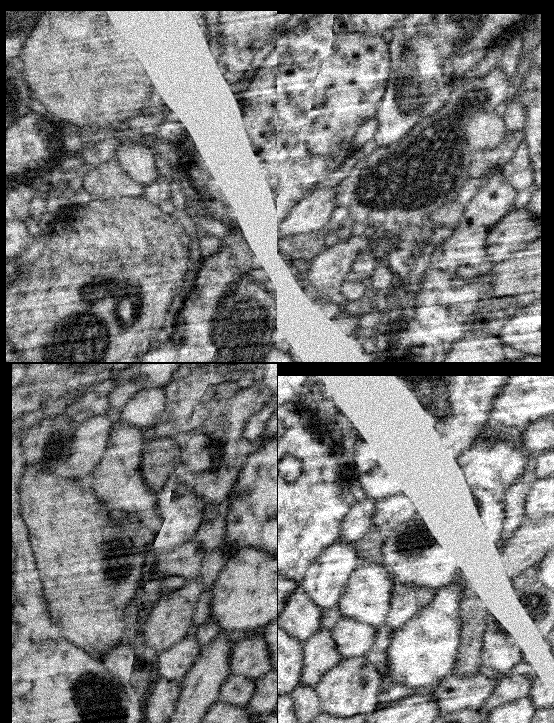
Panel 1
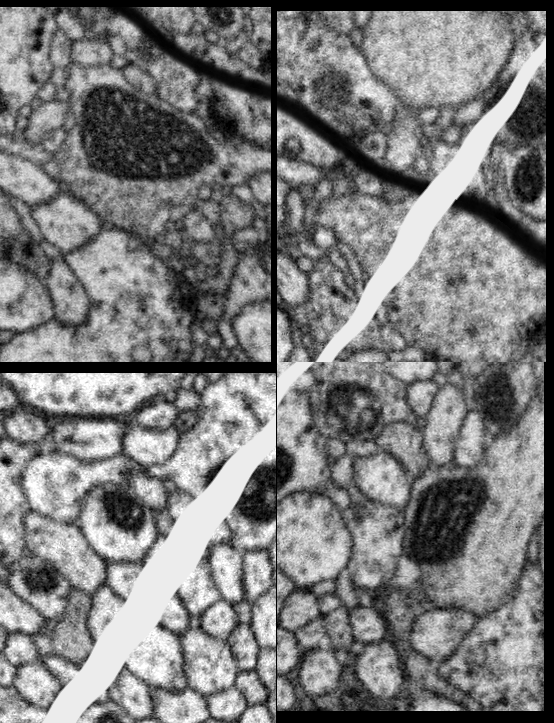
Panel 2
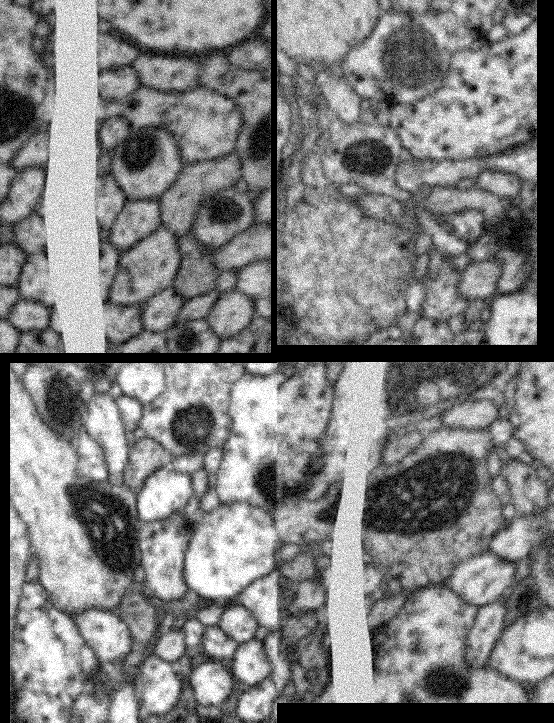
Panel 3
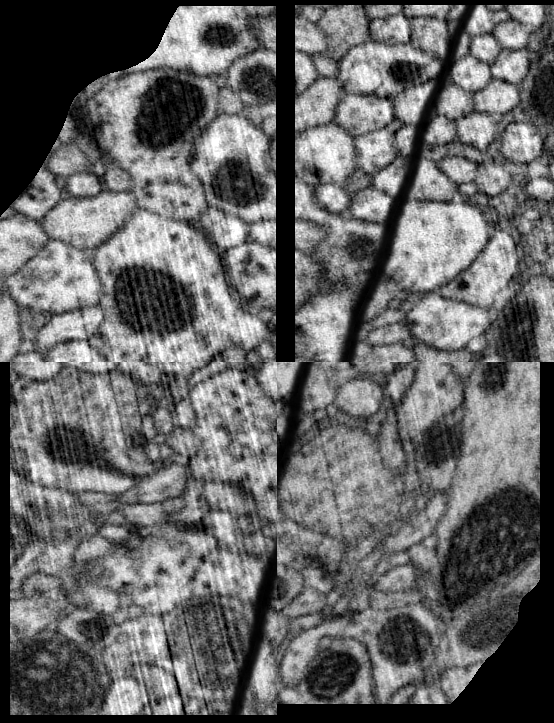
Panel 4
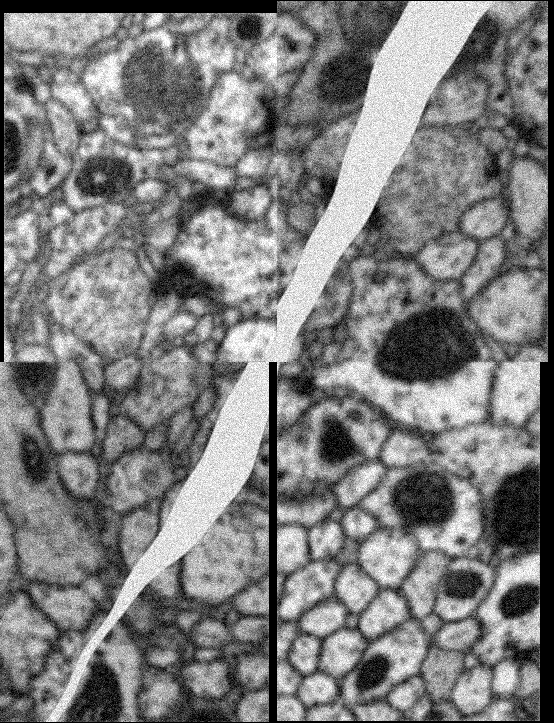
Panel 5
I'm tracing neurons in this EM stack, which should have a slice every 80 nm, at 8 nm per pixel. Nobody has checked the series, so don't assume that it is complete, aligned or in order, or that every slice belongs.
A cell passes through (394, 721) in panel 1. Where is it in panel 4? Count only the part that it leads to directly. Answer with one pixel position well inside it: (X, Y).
(430, 35)

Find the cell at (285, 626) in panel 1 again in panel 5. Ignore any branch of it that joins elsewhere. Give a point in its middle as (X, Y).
(289, 550)

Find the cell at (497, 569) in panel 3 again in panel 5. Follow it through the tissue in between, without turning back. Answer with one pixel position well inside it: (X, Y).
(447, 257)

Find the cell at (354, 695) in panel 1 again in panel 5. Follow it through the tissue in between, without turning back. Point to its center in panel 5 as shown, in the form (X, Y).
(340, 652)

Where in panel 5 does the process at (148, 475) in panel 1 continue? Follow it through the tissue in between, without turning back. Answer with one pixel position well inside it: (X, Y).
(122, 436)

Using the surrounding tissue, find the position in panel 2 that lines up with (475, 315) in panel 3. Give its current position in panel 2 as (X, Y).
(309, 329)

